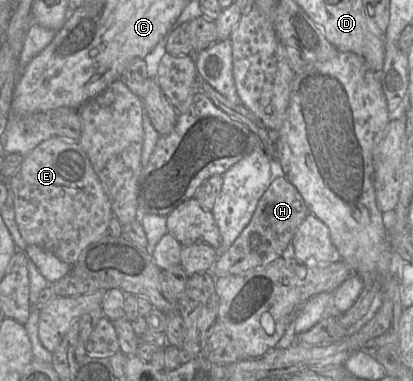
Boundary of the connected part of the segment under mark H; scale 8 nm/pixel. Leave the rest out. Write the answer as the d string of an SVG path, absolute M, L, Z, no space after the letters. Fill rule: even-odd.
M275 175L259 199L249 224L229 249L217 257L210 272L215 278L242 275L287 255L296 230L309 213L295 186L284 175Z

